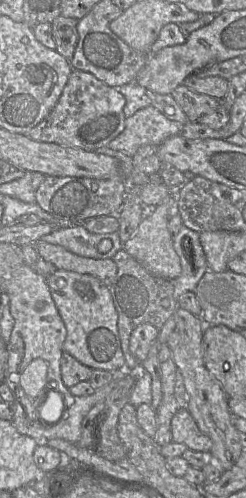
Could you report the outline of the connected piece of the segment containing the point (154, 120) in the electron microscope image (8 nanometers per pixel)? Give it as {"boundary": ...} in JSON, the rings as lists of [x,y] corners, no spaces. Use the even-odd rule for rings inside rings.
{"boundary":[[[148,106],[138,110],[132,116],[126,118],[124,130],[109,144],[112,150],[122,151],[127,155],[133,156],[137,150],[144,145],[159,146],[171,136],[180,134],[183,124],[169,120],[155,107]]]}

